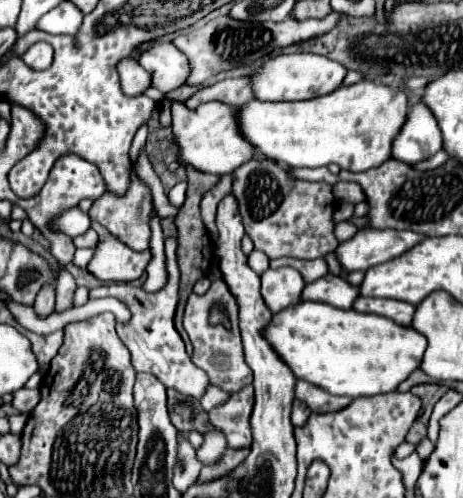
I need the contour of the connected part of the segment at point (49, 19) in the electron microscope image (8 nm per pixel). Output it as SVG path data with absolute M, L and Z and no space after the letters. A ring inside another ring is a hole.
M61 3L61 7L55 7L53 11L45 13L39 23L37 29L53 33L53 35L75 35L81 27L83 21L83 13L79 11L79 7L75 3Z

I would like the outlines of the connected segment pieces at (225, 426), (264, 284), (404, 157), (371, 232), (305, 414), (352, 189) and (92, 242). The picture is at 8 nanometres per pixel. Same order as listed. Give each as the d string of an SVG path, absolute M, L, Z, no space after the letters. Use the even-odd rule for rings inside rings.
M253 385L243 387L237 393L229 393L223 405L213 407L209 421L227 437L227 445L233 449L251 445L249 411L253 409Z
M293 267L267 269L261 275L261 295L273 313L295 303L297 295L301 295L301 287L305 287L305 281Z
M423 103L409 109L403 127L391 141L391 147L393 157L407 165L425 161L441 149L441 131L433 113Z
M367 227L359 229L351 239L339 243L335 257L343 269L343 275L349 275L351 271L367 271L373 265L399 257L421 239L425 237L413 235L413 231Z
M295 399L293 409L295 409L295 421L293 421L293 425L295 425L295 427L305 425L305 423L307 423L307 419L309 419L309 415L311 415L309 407L305 407L301 401L297 401L297 399Z
M335 183L333 185L333 195L337 197L339 203L361 203L365 199L363 189L357 183Z
M89 229L85 235L79 235L73 241L75 241L75 247L95 247L97 245L97 233L93 229Z

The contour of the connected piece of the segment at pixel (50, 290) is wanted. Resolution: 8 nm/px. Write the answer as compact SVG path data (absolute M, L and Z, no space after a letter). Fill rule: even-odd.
M45 283L41 287L41 291L37 293L37 301L35 301L33 309L39 317L47 317L53 313L53 309L55 309L55 287L51 283Z

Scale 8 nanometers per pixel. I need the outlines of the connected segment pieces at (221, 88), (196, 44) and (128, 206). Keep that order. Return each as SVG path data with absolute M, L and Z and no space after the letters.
M223 79L215 85L201 87L199 91L195 91L185 101L185 107L195 109L197 105L207 103L207 101L221 101L225 105L241 105L251 99L253 95L249 95L249 83L245 83L245 79Z
M329 13L325 19L307 19L307 21L285 19L281 23L273 23L273 21L259 23L259 21L237 21L237 19L231 19L229 15L223 15L223 17L209 21L201 29L177 35L173 39L173 43L189 61L191 71L189 71L187 83L197 85L197 83L221 73L225 69L233 69L239 65L243 65L243 67L255 65L255 63L263 61L277 47L287 47L287 45L293 45L297 41L323 35L323 33L333 29L333 23L339 17L341 17L339 13Z
M133 173L131 177L131 187L123 197L117 197L113 193L103 193L99 199L93 201L93 207L89 209L89 217L97 223L101 223L103 227L107 227L109 231L113 231L113 235L117 235L129 249L133 251L145 251L149 247L149 217L155 211L151 189L141 183L137 179L137 175Z

